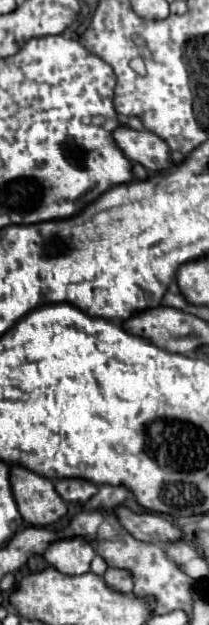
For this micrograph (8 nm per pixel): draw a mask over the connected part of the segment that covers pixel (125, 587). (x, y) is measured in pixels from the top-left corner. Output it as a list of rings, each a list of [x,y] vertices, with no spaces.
[[[106,569],[104,583],[116,593],[130,593],[132,591],[132,577],[128,571],[122,571],[122,569]]]

